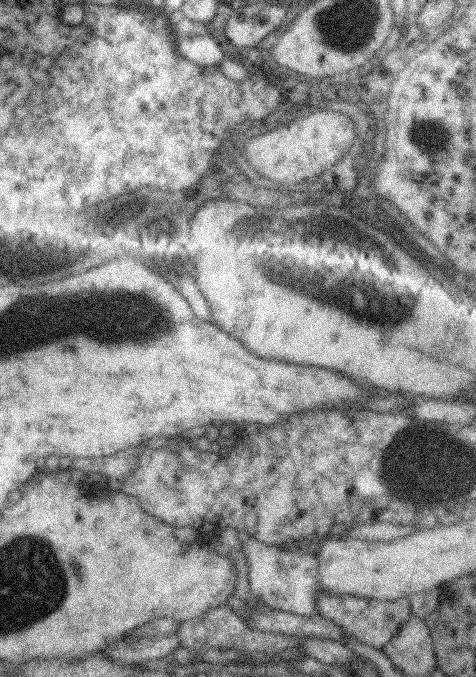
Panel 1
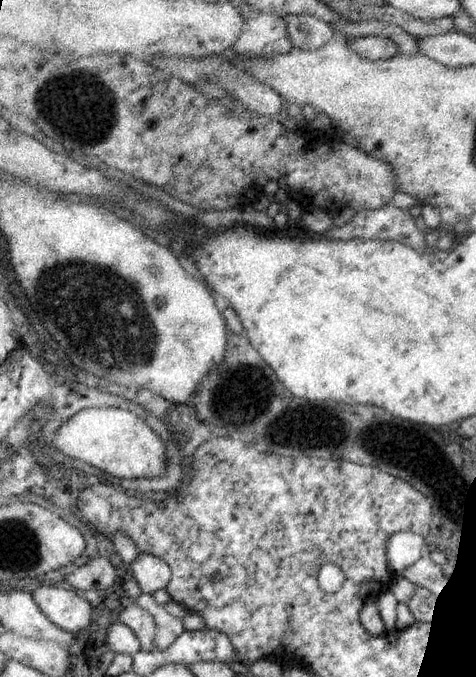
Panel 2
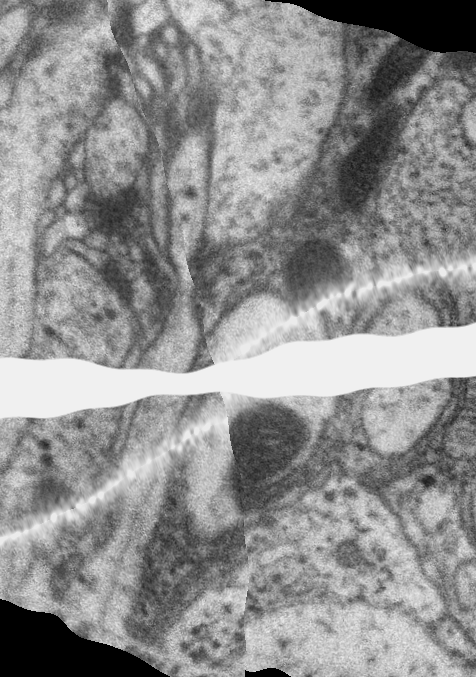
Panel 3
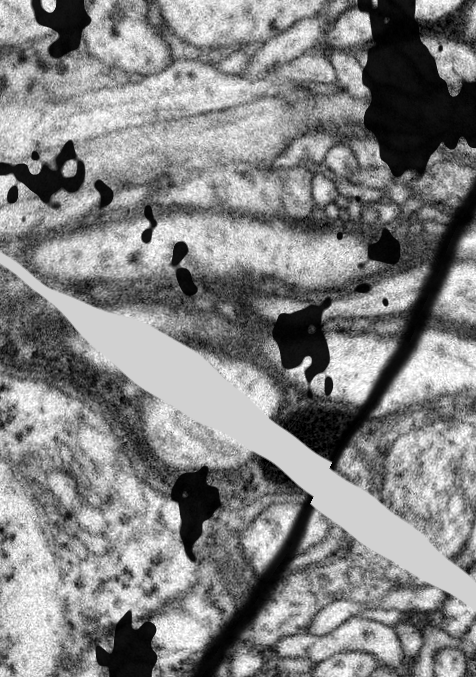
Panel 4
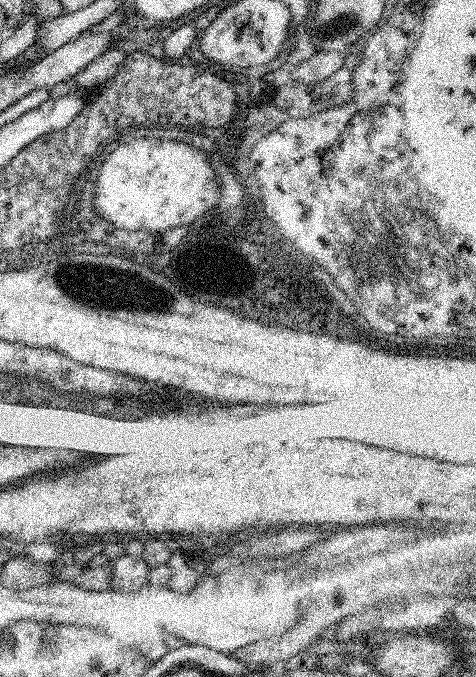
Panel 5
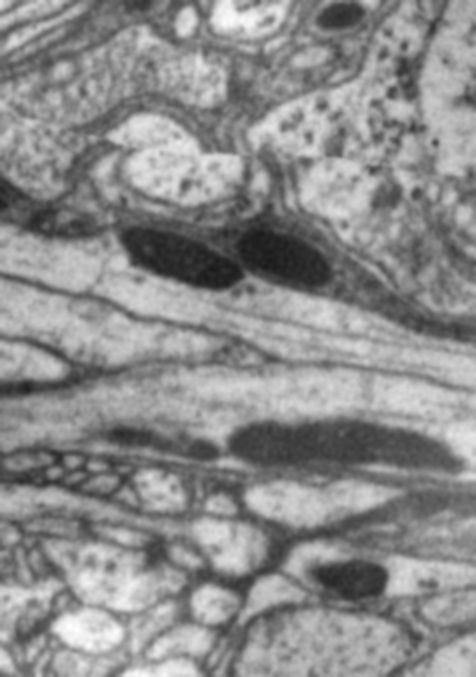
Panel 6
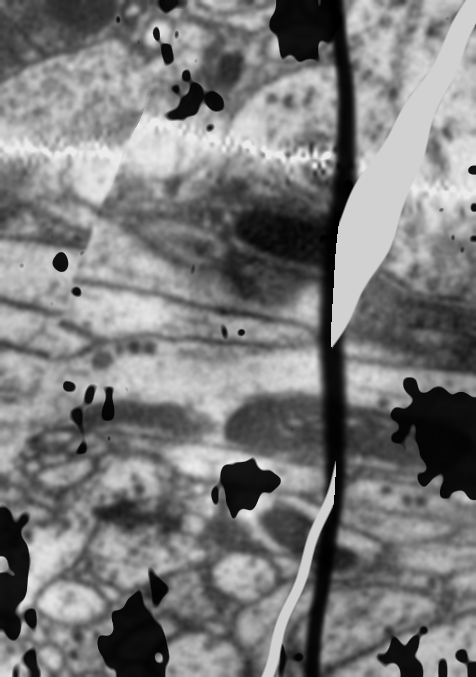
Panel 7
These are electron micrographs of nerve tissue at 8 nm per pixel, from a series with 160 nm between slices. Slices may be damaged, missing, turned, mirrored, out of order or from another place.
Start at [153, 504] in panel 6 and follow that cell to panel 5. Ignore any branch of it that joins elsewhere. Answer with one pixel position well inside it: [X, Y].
[126, 574]

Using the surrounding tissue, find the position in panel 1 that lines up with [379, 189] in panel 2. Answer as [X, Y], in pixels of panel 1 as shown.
[124, 488]

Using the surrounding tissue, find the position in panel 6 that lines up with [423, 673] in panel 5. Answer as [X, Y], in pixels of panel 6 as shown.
[434, 631]

